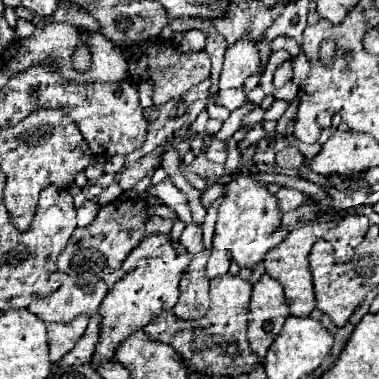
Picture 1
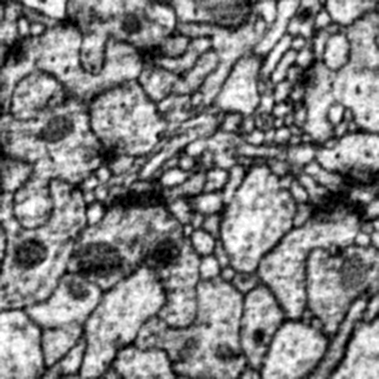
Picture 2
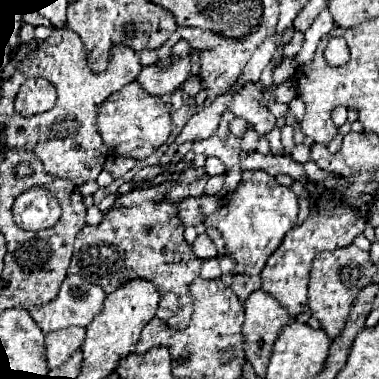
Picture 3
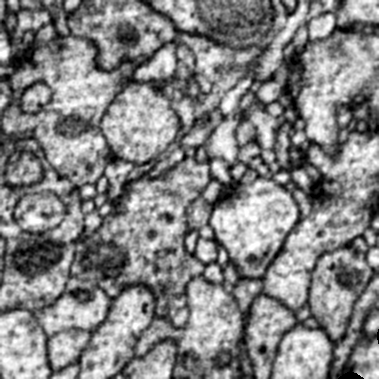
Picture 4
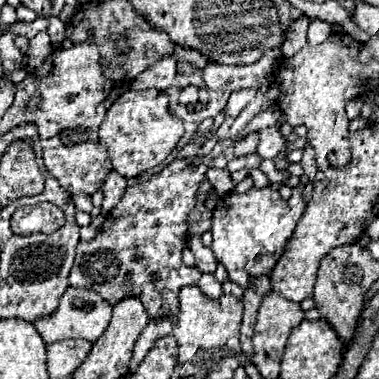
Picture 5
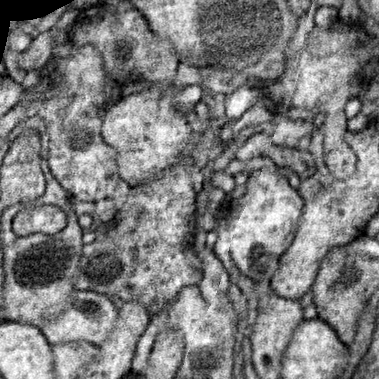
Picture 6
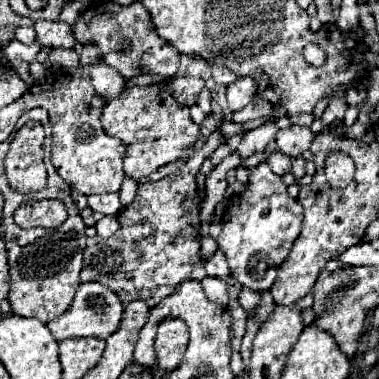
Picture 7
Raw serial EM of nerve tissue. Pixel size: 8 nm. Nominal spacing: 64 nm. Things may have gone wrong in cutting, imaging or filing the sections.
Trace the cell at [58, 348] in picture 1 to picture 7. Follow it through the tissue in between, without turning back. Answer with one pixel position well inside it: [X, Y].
[78, 355]

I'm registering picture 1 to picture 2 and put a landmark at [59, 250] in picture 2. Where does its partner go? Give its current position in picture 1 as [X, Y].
[50, 253]

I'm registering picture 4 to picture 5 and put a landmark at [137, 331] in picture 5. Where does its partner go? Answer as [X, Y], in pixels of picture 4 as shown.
[142, 324]

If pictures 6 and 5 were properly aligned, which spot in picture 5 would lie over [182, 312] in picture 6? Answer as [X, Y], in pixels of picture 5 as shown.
[179, 311]

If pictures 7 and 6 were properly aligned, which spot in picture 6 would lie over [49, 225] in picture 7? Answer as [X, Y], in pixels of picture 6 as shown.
[47, 233]

